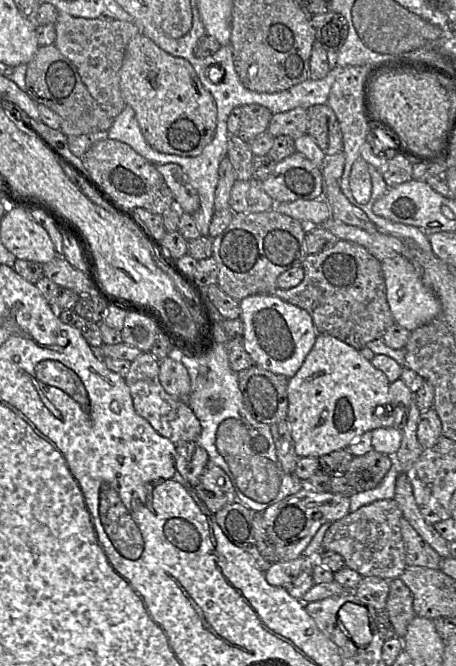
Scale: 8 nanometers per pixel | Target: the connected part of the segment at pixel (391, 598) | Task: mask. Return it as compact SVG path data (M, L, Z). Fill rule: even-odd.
M400 578L389 580L389 594L385 610L394 627L396 637L402 639L415 613L413 594Z

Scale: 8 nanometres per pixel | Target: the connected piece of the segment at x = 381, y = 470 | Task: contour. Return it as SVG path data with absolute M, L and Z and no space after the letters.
M370 450L362 456L353 456L344 475L355 492L362 492L377 487L391 466L390 456Z

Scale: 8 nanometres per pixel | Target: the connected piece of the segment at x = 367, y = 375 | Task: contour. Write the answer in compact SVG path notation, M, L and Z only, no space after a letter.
M319 333L316 341L294 376L288 379L287 421L291 429L296 454L316 457L338 449L346 449L363 433L381 427L394 427L395 413L389 391L390 382L384 372L374 367L353 346L325 333Z

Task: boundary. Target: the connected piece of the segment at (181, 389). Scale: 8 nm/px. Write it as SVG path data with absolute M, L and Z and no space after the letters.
M174 358L159 360L159 381L171 396L187 403L191 391L191 382L185 366Z

